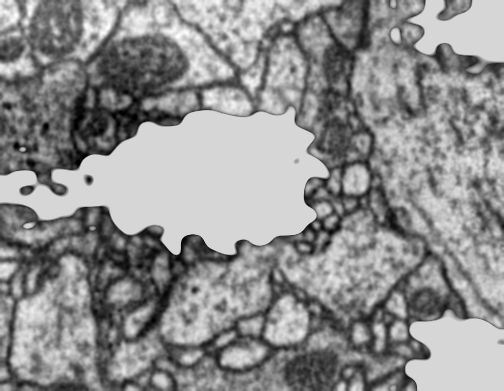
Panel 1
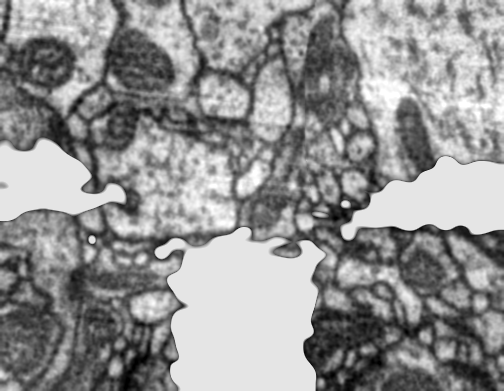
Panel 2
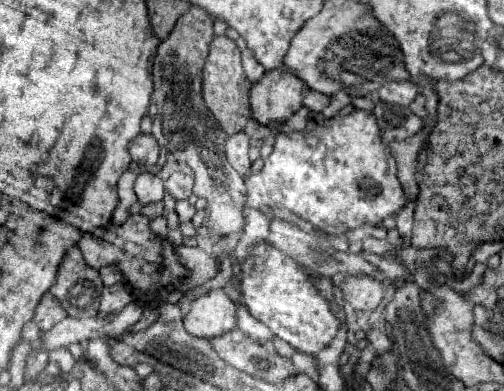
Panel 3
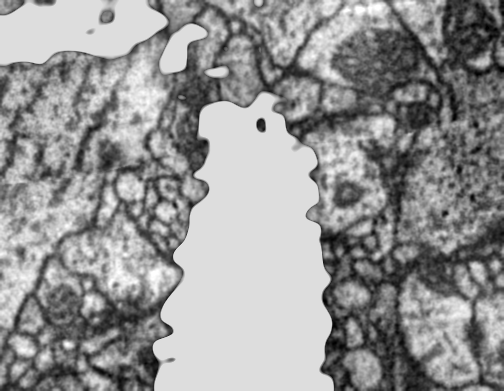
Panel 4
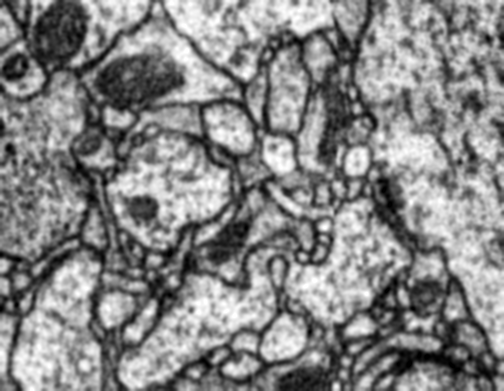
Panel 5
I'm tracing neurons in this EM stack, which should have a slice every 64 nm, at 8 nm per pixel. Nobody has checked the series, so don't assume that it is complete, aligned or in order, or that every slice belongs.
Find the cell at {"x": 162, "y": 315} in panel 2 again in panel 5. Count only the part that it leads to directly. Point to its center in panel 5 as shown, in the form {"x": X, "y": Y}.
{"x": 116, "y": 308}

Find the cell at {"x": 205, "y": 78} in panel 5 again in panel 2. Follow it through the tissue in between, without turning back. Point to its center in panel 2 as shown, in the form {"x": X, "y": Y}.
{"x": 155, "y": 55}

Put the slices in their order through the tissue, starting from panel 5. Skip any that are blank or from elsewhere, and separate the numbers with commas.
5, 1, 4, 3, 2

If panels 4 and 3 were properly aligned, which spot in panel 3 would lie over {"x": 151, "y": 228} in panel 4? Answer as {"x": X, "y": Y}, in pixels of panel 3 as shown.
{"x": 169, "y": 225}

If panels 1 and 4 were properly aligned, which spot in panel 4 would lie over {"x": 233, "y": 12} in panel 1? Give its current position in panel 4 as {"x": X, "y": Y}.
{"x": 288, "y": 9}

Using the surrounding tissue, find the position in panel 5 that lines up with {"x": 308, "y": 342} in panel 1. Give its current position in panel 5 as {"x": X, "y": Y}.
{"x": 308, "y": 356}

